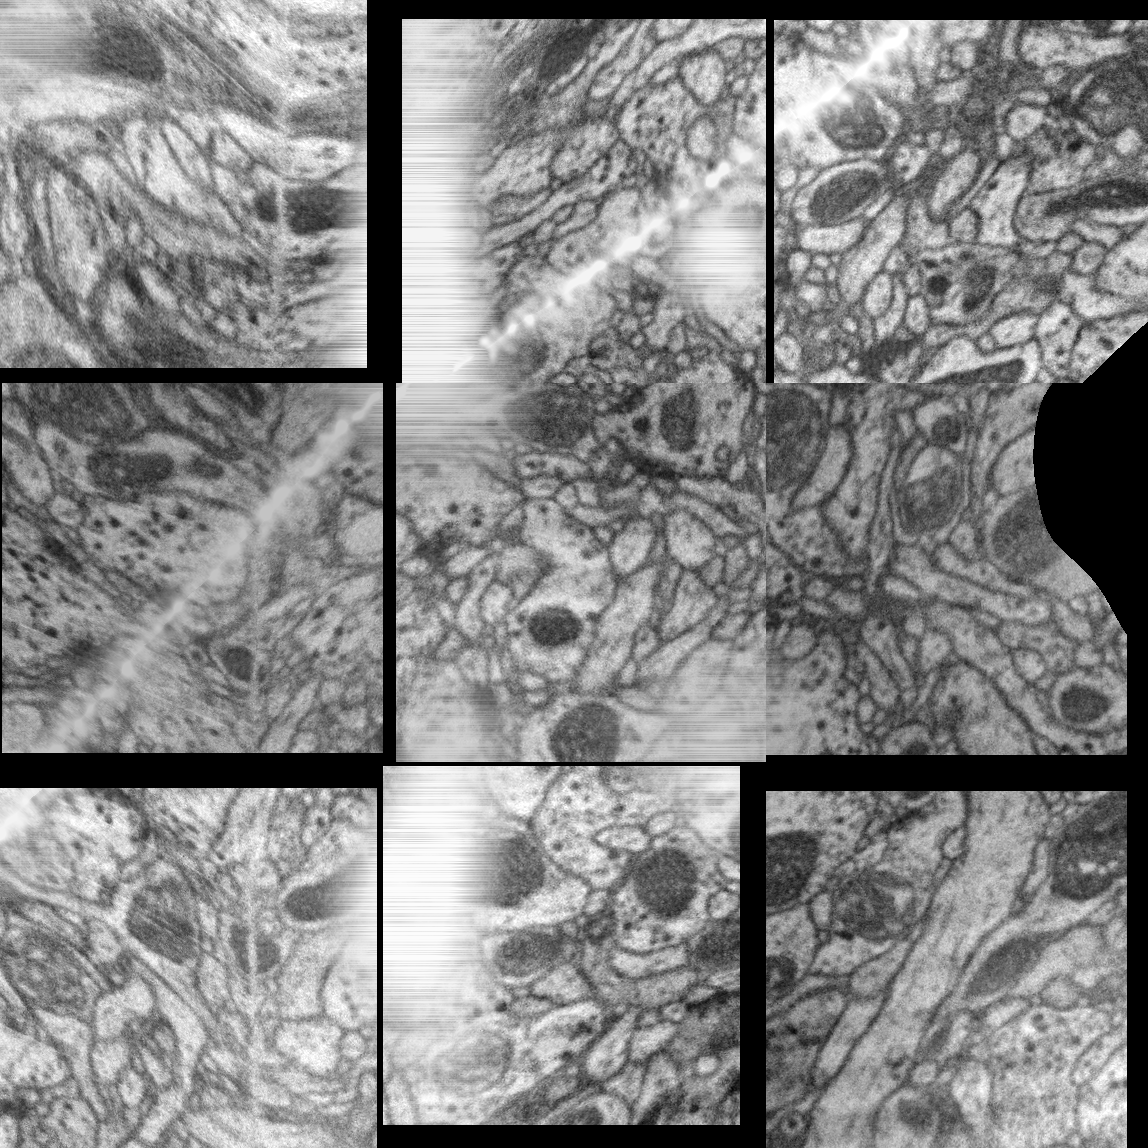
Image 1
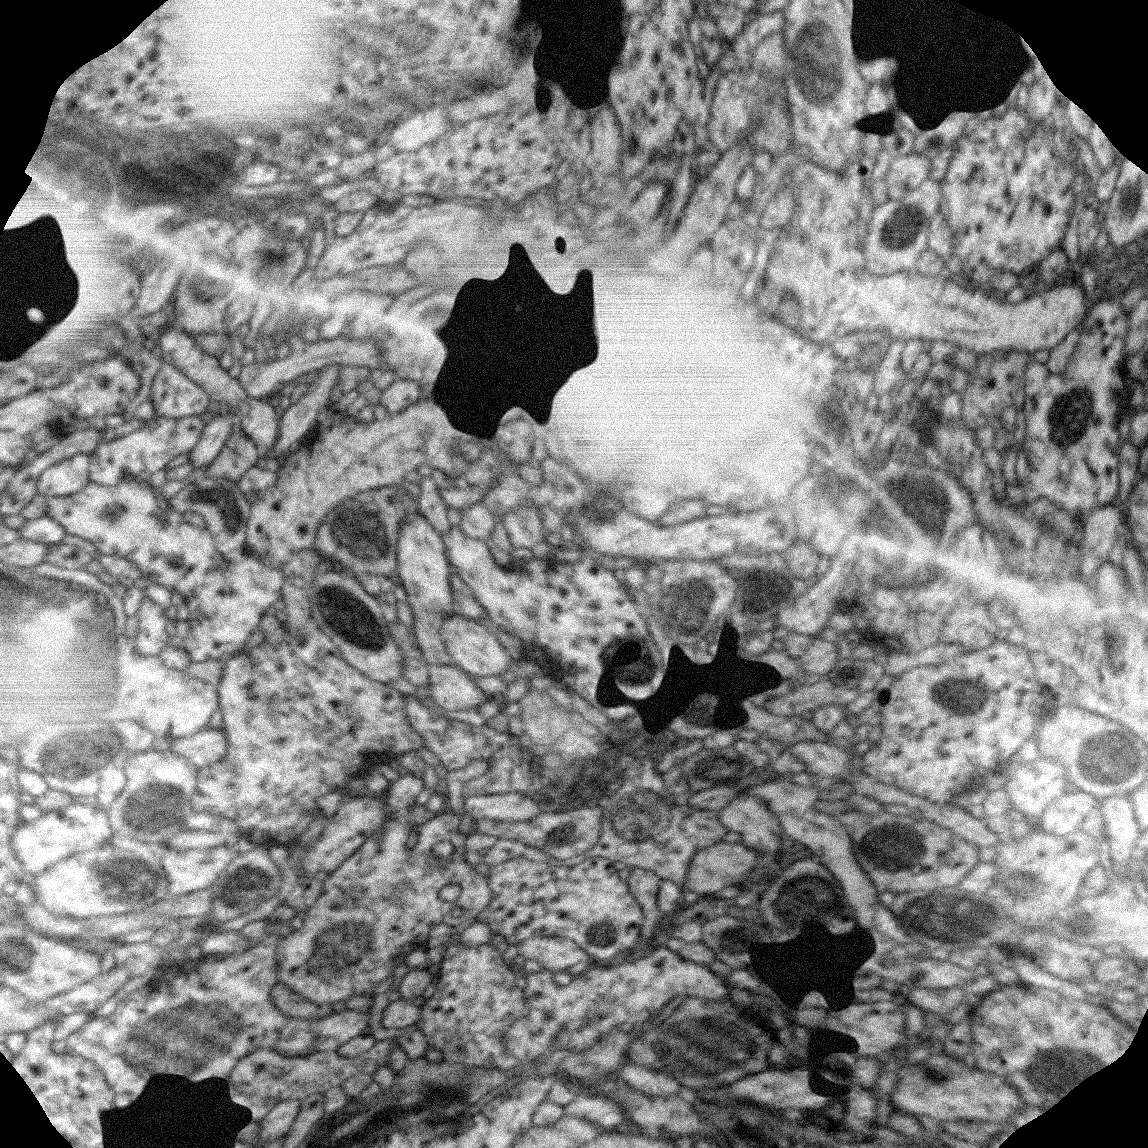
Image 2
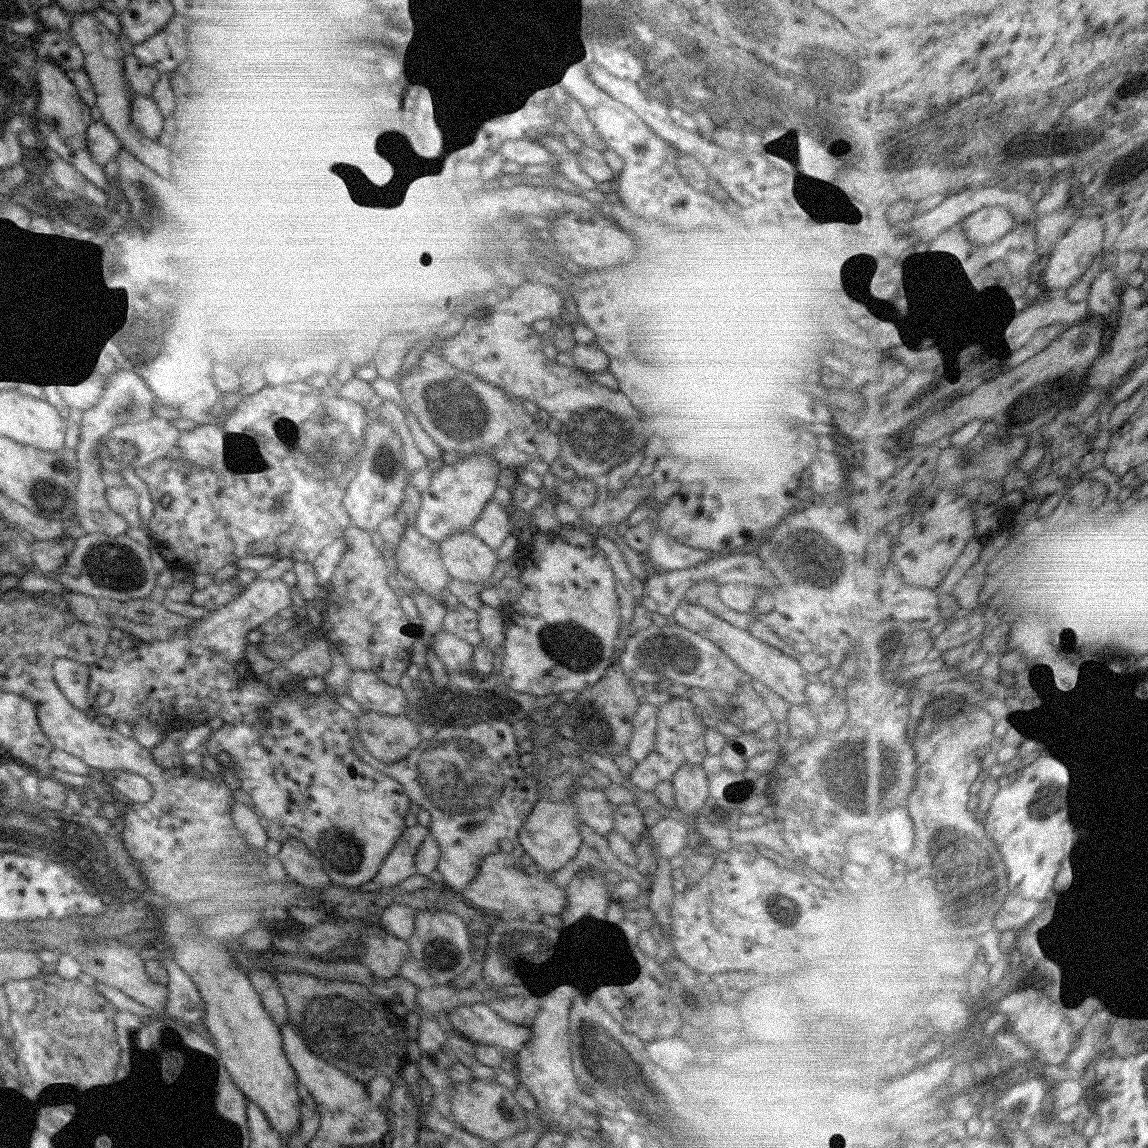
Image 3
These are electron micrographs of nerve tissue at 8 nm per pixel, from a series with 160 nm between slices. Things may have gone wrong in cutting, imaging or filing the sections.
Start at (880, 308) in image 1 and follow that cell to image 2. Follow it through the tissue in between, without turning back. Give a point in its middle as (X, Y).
(152, 638)

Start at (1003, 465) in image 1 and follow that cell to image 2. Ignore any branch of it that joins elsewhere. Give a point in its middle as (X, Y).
(124, 874)

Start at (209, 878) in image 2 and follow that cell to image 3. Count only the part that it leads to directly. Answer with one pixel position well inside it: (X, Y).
(125, 399)

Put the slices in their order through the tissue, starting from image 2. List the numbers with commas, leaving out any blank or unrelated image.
2, 3, 1

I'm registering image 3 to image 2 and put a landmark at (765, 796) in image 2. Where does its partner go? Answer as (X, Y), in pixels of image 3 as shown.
(567, 845)

